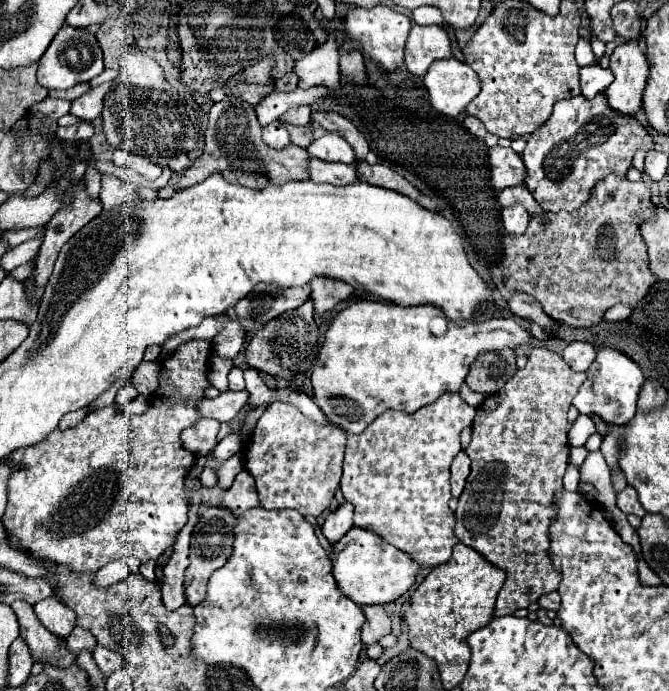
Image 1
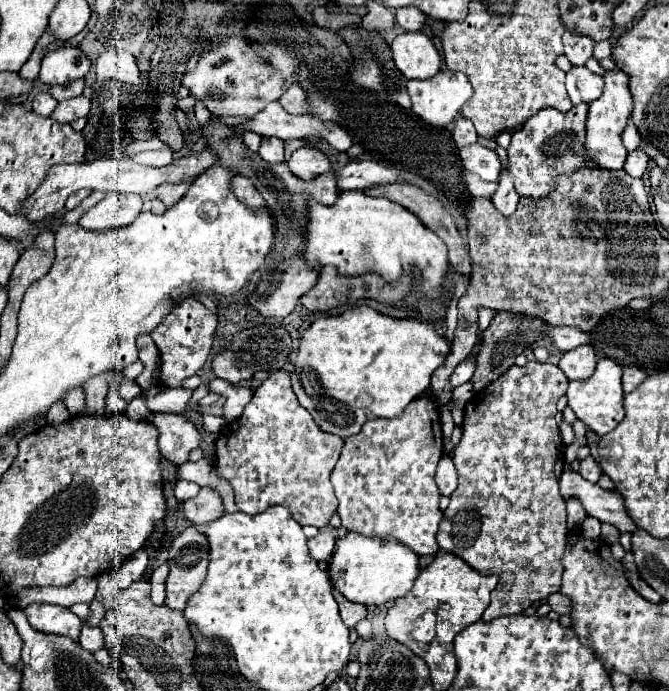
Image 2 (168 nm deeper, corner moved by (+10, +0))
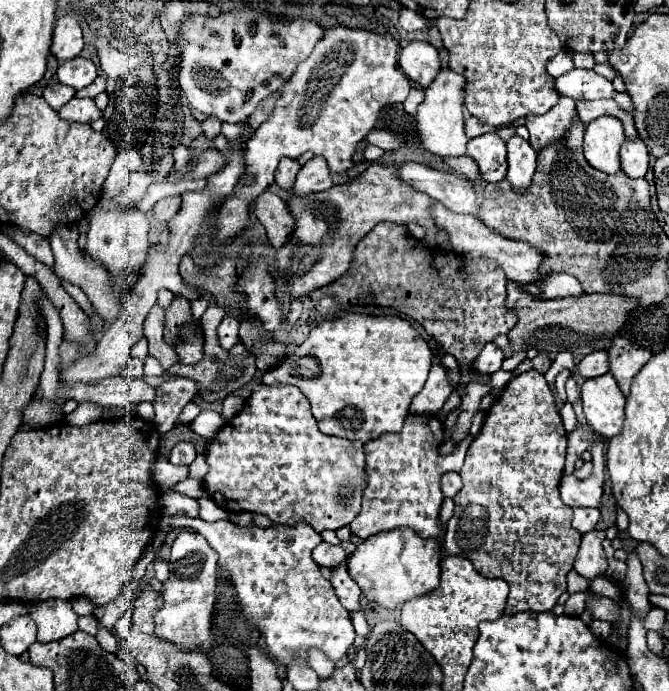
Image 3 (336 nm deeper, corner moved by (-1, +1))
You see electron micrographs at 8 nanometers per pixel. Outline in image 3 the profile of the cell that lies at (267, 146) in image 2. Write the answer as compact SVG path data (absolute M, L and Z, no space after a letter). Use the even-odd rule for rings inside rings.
M286 157L284 161L280 161L280 165L278 165L276 173L274 173L274 177L276 177L276 185L278 185L280 189L284 189L284 191L292 189L294 181L296 181L296 173L298 173L298 169L300 169L298 161L292 161L292 159L288 159L288 157Z

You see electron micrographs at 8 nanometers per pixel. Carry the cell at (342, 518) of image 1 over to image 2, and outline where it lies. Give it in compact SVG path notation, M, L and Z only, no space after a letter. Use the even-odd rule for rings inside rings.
M333 530L329 532L319 532L317 536L309 538L309 552L311 556L319 562L319 560L329 560L333 554L333 546L335 546L335 534Z

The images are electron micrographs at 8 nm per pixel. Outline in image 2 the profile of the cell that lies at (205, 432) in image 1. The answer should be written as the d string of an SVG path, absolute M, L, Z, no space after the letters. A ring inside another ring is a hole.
M155 414L153 424L159 430L161 454L175 464L187 462L189 452L201 444L199 430L181 414Z

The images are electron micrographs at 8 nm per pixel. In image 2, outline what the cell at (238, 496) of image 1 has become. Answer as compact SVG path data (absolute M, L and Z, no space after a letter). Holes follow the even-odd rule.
M201 488L195 498L187 500L183 510L185 510L185 518L189 518L193 524L205 524L217 520L225 512L219 494L213 494L213 490L205 490L205 488Z

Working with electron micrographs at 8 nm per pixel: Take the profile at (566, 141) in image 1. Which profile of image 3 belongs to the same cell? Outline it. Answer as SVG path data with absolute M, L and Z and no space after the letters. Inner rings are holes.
M560 97L560 101L544 115L530 115L526 119L526 127L530 131L530 145L540 151L554 139L560 139L566 133L566 127L572 123L576 115L576 105L568 97Z

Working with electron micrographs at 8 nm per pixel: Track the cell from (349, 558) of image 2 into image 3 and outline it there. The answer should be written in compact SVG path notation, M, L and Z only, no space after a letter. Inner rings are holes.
M406 527L392 529L372 535L368 541L360 543L348 557L348 573L370 601L380 603L386 609L396 609L398 605L424 595L438 585L442 557L440 539L422 539Z

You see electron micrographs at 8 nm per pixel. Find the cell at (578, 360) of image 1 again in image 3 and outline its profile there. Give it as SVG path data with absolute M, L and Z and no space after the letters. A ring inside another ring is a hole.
M594 351L594 353L586 355L578 365L578 373L584 379L592 379L592 377L600 377L600 375L608 373L608 353L606 351Z

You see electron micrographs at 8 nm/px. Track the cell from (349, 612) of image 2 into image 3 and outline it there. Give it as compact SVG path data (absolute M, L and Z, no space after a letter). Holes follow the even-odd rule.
M346 561L338 563L336 567L332 567L332 579L330 579L330 583L332 583L334 591L336 591L336 597L340 599L340 603L348 611L360 611L360 587L348 575Z

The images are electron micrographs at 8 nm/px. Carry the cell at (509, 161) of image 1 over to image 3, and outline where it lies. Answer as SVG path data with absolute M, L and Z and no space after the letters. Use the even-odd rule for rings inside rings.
M486 133L468 141L468 157L472 157L480 169L484 181L502 181L506 177L506 143L498 137L498 133Z

